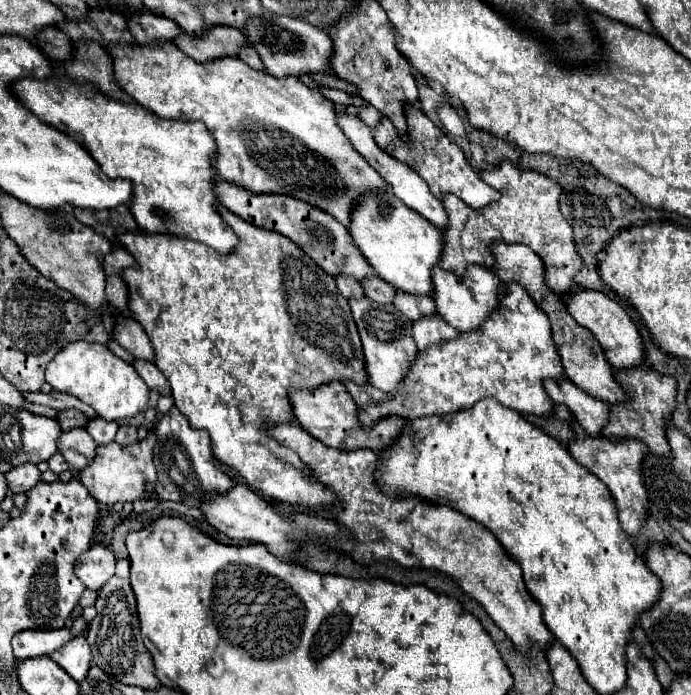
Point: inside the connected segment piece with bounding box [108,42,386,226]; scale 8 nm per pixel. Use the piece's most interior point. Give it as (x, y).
(275, 135)

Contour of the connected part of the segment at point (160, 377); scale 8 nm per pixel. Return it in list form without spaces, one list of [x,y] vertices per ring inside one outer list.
[[[136,358],[136,360],[134,360],[134,368],[136,368],[136,372],[140,374],[140,378],[142,378],[150,388],[154,388],[158,394],[170,394],[168,380],[164,378],[164,374],[162,374],[152,362],[146,362],[146,360]]]

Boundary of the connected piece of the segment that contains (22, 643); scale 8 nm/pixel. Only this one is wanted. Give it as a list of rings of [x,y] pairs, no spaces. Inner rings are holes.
[[[78,618],[74,620],[74,628],[66,630],[60,628],[56,632],[32,632],[24,630],[18,632],[12,638],[12,650],[16,658],[36,658],[36,656],[48,656],[66,642],[70,642],[74,636],[80,636],[82,630],[86,628],[86,620]]]

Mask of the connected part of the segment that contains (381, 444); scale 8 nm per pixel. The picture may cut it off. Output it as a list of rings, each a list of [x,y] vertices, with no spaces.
[[[332,382],[332,384],[322,384],[320,388],[312,390],[298,390],[290,388],[290,404],[292,404],[292,414],[298,420],[298,424],[312,434],[316,440],[322,440],[326,446],[338,448],[338,450],[356,450],[356,448],[370,448],[374,452],[382,452],[384,448],[394,442],[394,438],[402,432],[404,428],[404,418],[398,416],[386,416],[380,418],[372,428],[364,428],[358,420],[358,406],[344,388],[342,382]]]

